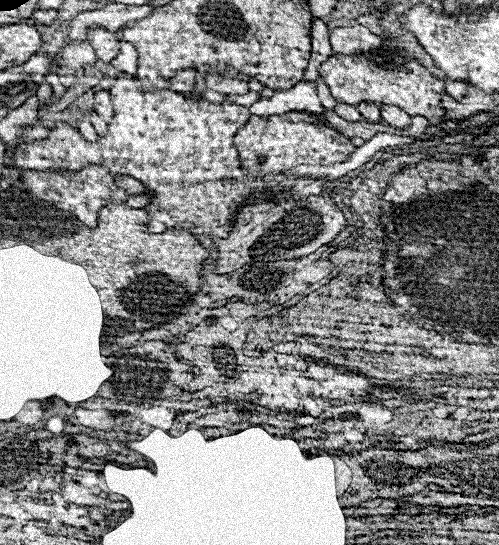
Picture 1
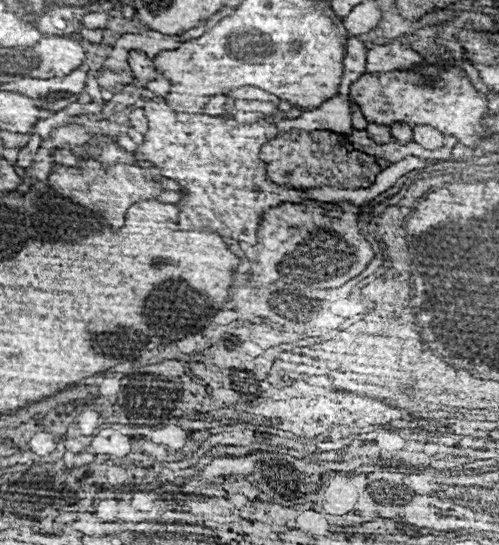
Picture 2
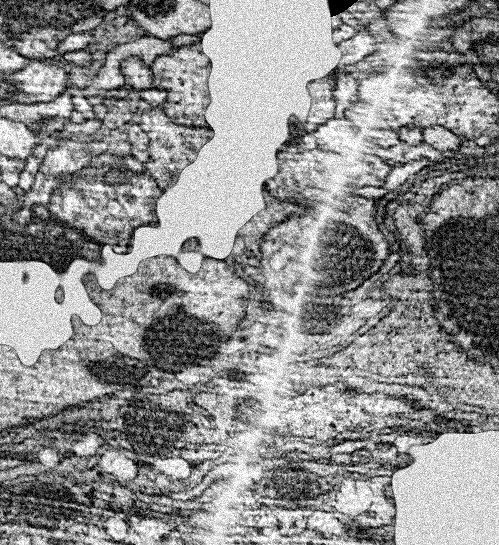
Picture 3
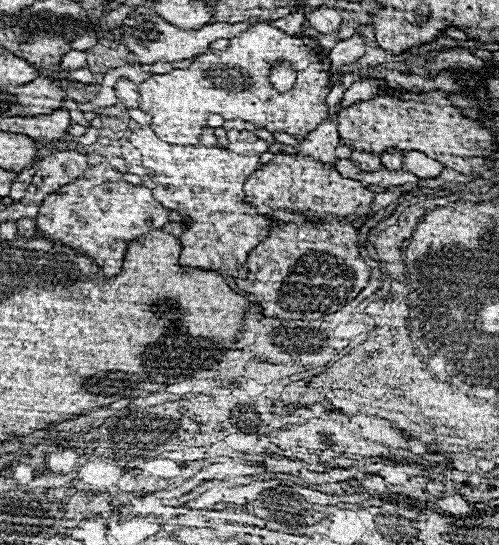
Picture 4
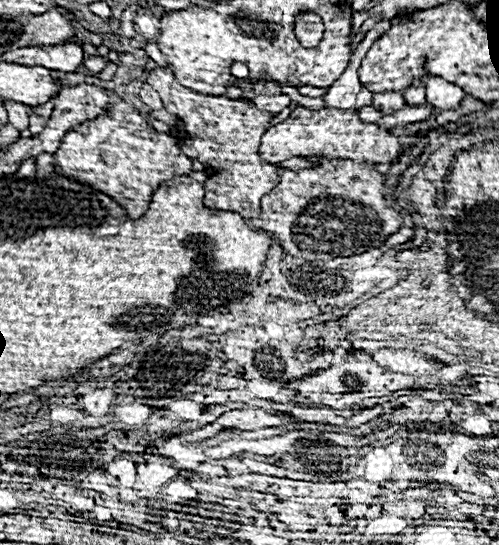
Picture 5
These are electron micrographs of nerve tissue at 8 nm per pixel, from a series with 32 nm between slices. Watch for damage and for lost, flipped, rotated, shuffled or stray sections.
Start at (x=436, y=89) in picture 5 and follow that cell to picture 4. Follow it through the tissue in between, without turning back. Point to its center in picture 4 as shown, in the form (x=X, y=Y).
(x=426, y=169)

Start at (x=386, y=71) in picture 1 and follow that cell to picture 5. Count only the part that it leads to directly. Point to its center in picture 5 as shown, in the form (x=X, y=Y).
(x=447, y=38)

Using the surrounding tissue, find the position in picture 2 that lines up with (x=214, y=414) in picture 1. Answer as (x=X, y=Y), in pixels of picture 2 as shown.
(x=229, y=433)

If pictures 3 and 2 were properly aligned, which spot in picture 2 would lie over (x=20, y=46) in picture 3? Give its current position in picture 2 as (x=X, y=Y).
(x=38, y=20)

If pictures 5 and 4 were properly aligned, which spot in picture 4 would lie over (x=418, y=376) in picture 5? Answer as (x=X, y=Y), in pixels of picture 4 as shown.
(x=393, y=446)

